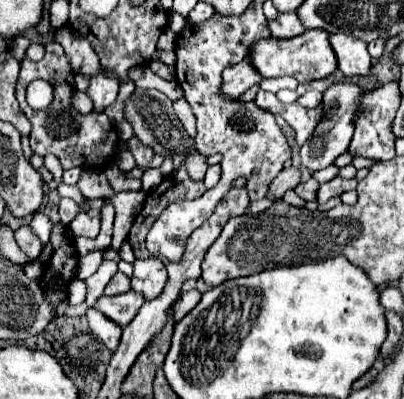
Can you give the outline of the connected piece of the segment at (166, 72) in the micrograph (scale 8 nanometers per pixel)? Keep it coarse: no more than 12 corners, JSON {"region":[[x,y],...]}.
{"region":[[161,60],[152,61],[150,69],[165,80],[175,77],[172,67]]}

